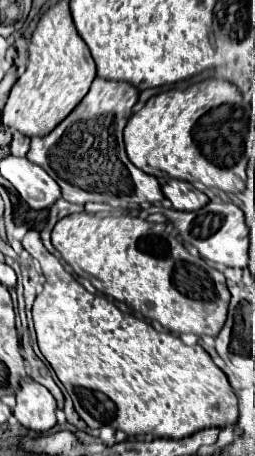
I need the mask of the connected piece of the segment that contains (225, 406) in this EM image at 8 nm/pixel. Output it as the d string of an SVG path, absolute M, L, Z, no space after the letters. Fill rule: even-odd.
M27 231L21 243L41 263L47 279L33 303L39 349L91 429L109 425L131 437L145 433L183 439L207 427L223 429L237 423L239 401L227 375L199 343L189 347L177 335L155 331L135 315L121 313L105 297L85 291L45 249L39 231Z

